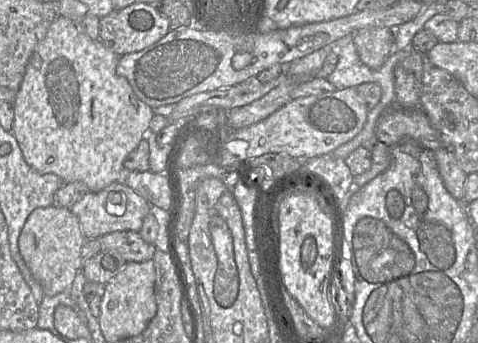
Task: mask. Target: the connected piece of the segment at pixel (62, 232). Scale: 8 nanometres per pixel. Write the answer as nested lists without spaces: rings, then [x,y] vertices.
[[[57,206],[36,208],[28,216],[18,239],[20,254],[47,296],[69,291],[79,269],[79,256],[86,238],[71,209]]]

